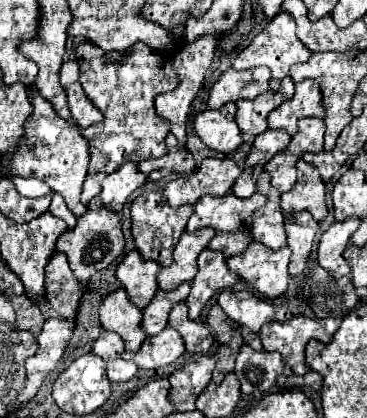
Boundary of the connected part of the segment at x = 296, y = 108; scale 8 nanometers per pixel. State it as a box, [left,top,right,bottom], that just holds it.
[268,80,326,134]

